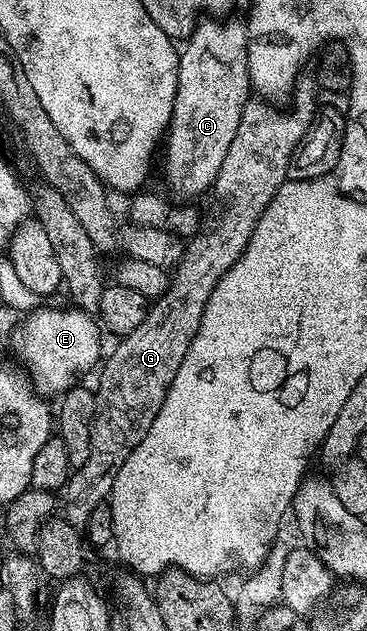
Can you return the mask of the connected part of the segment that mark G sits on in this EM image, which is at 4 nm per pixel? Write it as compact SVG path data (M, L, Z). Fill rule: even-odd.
M311 76L296 78L293 87L294 94L295 99L291 102L291 110L278 110L275 107L278 105L274 101L264 100L259 96L248 98L241 112L241 124L237 124L237 136L233 136L233 144L229 144L229 153L225 155L225 161L221 164L221 172L217 172L217 180L213 187L213 194L219 197L219 202L223 205L219 219L208 230L200 229L184 245L183 258L170 275L167 291L148 305L145 320L141 320L141 324L137 324L133 332L122 335L118 339L119 347L111 355L106 355L101 366L103 375L99 378L99 386L97 385L95 395L95 419L91 425L89 460L85 460L85 464L78 466L61 491L61 514L69 524L77 528L86 527L93 510L110 499L113 480L121 464L125 464L133 448L137 448L145 432L149 432L149 424L153 424L169 392L169 384L173 384L173 376L177 376L177 368L181 368L181 360L185 360L185 352L189 352L189 344L201 324L205 304L209 304L209 296L213 296L213 288L217 288L221 276L225 276L225 272L229 272L229 268L237 264L237 260L249 244L249 236L253 236L253 228L257 228L257 220L261 220L273 196L277 196L284 182L288 181L289 160L299 147L299 141L305 136L305 132L311 127L311 121L314 120L317 113L316 79Z

